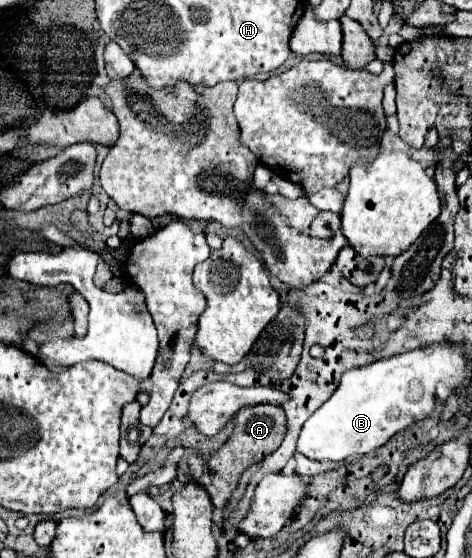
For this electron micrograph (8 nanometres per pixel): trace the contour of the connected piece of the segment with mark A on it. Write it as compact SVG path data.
M275 405L245 407L237 415L237 423L233 427L231 437L219 451L215 451L209 459L203 459L199 453L189 457L191 475L209 493L213 505L217 509L225 509L243 471L255 463L259 463L267 455L271 455L281 445L283 437L285 437L285 411L281 407L275 407Z

